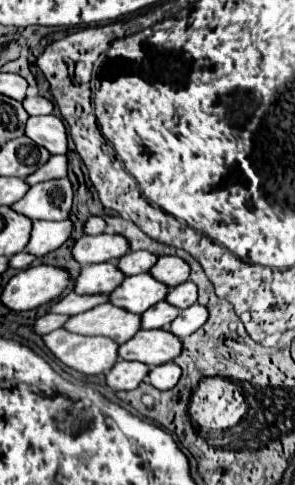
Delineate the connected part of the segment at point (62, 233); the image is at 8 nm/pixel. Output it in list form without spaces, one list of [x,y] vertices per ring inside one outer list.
[[[36,220],[36,222],[32,222],[32,234],[30,234],[26,252],[32,256],[44,256],[44,254],[60,248],[70,238],[70,232],[72,232],[70,220],[64,220],[64,222]]]

